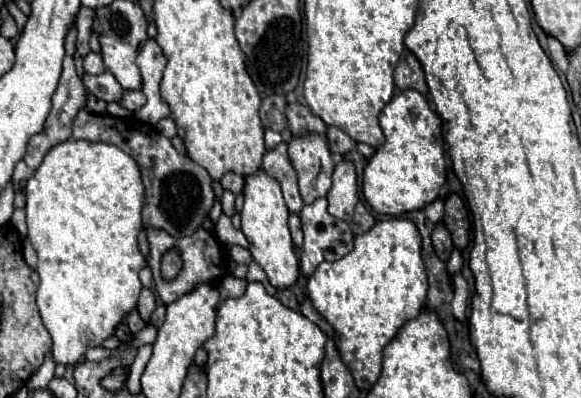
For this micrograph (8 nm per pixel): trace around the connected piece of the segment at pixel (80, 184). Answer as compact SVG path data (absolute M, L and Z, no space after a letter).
M68 139L64 143L58 143L46 153L42 165L28 179L28 183L26 183L28 239L30 239L32 247L38 253L36 271L40 275L40 285L38 285L38 291L36 291L36 303L38 303L38 309L40 309L42 323L48 329L50 337L54 339L54 355L52 357L58 365L64 365L64 367L76 365L80 359L84 358L88 347L102 345L102 341L108 339L114 333L114 329L124 321L124 317L136 307L136 301L138 301L138 295L140 295L140 289L142 289L142 283L138 279L138 271L146 263L146 259L142 257L142 253L138 249L138 241L136 241L138 231L142 229L142 219L140 219L142 199L144 199L144 185L142 185L142 179L140 179L138 163L130 155L126 155L122 149L118 149L116 145L110 145L110 143L94 143L94 141L84 141L84 139L82 141Z

